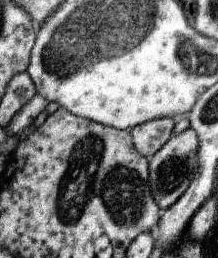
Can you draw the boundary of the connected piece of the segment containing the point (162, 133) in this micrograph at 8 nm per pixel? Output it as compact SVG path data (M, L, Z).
M174 118L156 119L131 131L133 144L146 158L154 156L171 139L175 127Z

